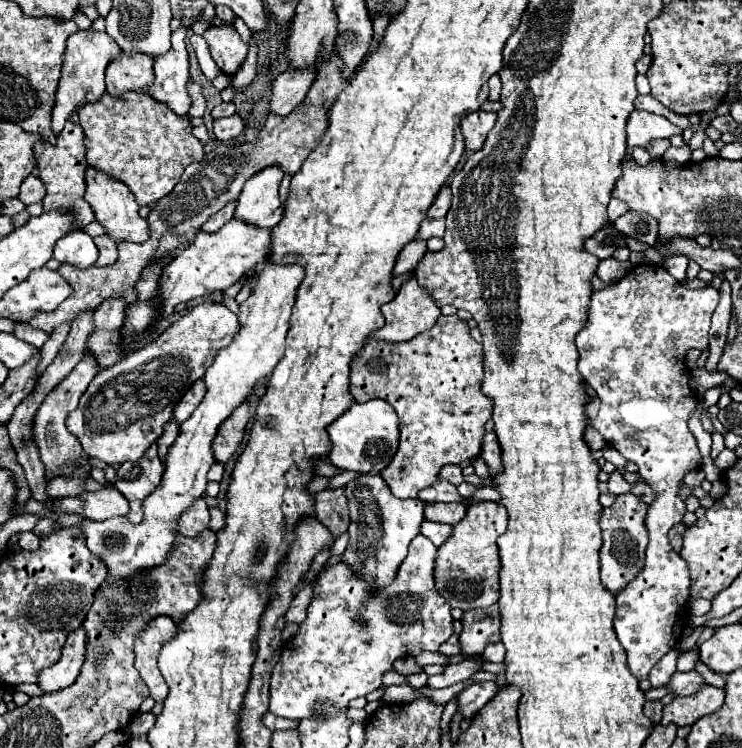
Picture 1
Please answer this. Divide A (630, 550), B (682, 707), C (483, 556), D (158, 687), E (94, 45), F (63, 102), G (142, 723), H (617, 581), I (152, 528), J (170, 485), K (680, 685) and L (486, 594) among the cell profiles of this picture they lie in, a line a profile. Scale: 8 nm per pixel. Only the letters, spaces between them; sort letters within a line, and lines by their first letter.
A H
B
C L
D
E F
G
I J
K

